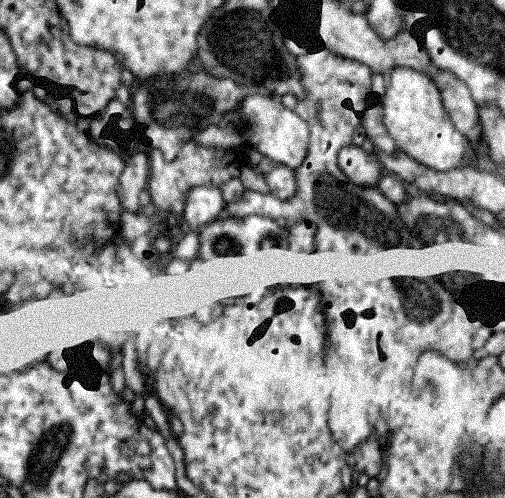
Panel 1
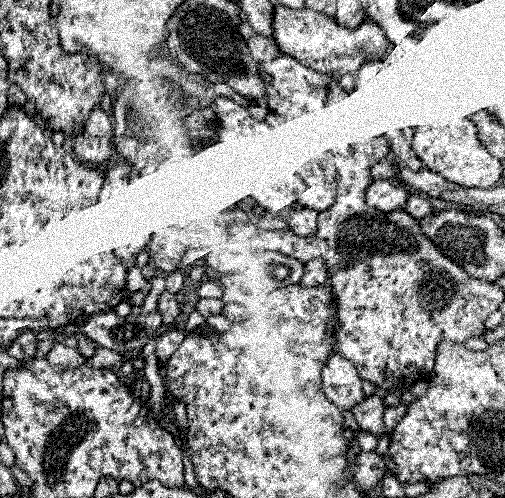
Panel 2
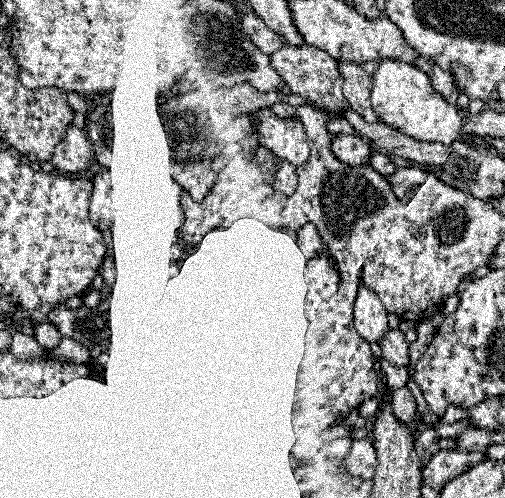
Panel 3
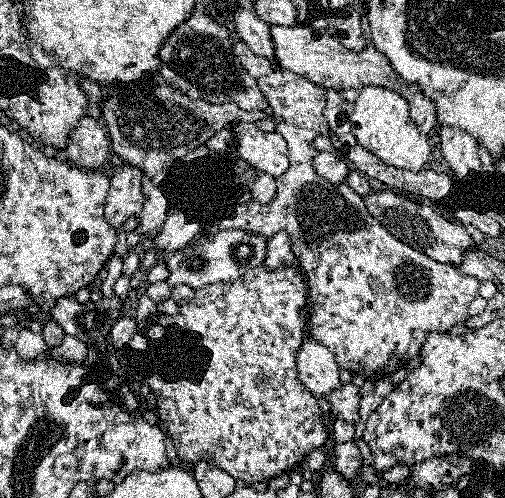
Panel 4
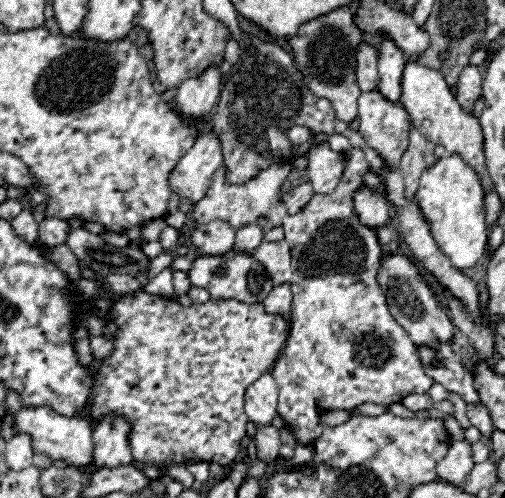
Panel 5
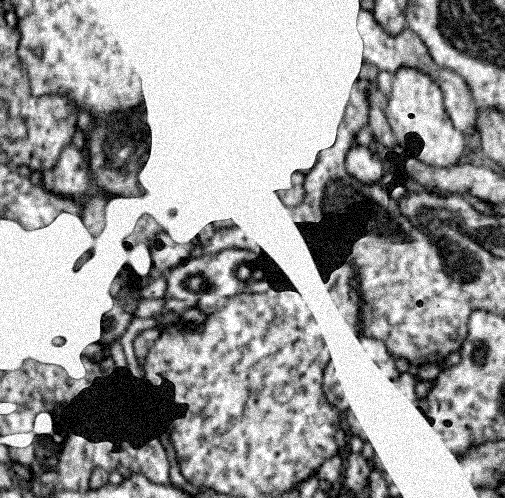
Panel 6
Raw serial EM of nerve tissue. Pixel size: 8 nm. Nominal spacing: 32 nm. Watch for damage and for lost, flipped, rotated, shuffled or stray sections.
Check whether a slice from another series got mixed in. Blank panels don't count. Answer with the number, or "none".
none

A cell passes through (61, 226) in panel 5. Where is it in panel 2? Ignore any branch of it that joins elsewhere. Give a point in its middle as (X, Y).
(87, 348)

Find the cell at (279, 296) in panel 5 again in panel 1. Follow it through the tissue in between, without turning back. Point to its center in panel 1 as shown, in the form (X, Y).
(301, 240)

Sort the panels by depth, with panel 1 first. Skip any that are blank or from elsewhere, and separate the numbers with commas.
1, 6, 2, 4, 3, 5

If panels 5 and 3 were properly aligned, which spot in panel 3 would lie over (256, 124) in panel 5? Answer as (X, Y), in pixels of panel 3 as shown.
(186, 141)

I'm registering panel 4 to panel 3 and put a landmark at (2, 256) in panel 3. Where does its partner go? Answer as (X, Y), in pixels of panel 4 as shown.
(15, 249)

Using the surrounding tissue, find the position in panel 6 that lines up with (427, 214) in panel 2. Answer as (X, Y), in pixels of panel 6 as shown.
(400, 194)

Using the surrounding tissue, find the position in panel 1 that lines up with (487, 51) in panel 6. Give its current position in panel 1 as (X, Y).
(484, 55)

